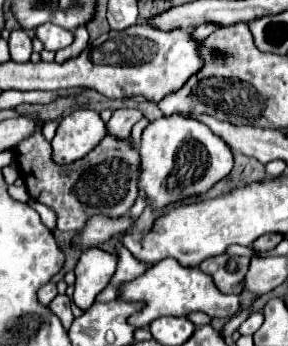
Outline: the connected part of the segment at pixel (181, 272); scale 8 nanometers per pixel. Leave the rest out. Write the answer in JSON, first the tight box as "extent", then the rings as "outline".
{"extent":[117,258,239,328],"outline":[[[165,258],[153,264],[145,274],[137,276],[131,282],[121,282],[117,298],[125,302],[145,304],[139,312],[129,316],[129,324],[135,328],[143,328],[161,316],[187,316],[189,312],[197,310],[211,318],[231,318],[239,308],[239,296],[221,294],[207,274],[203,274],[199,268],[183,268],[175,258]]]}

